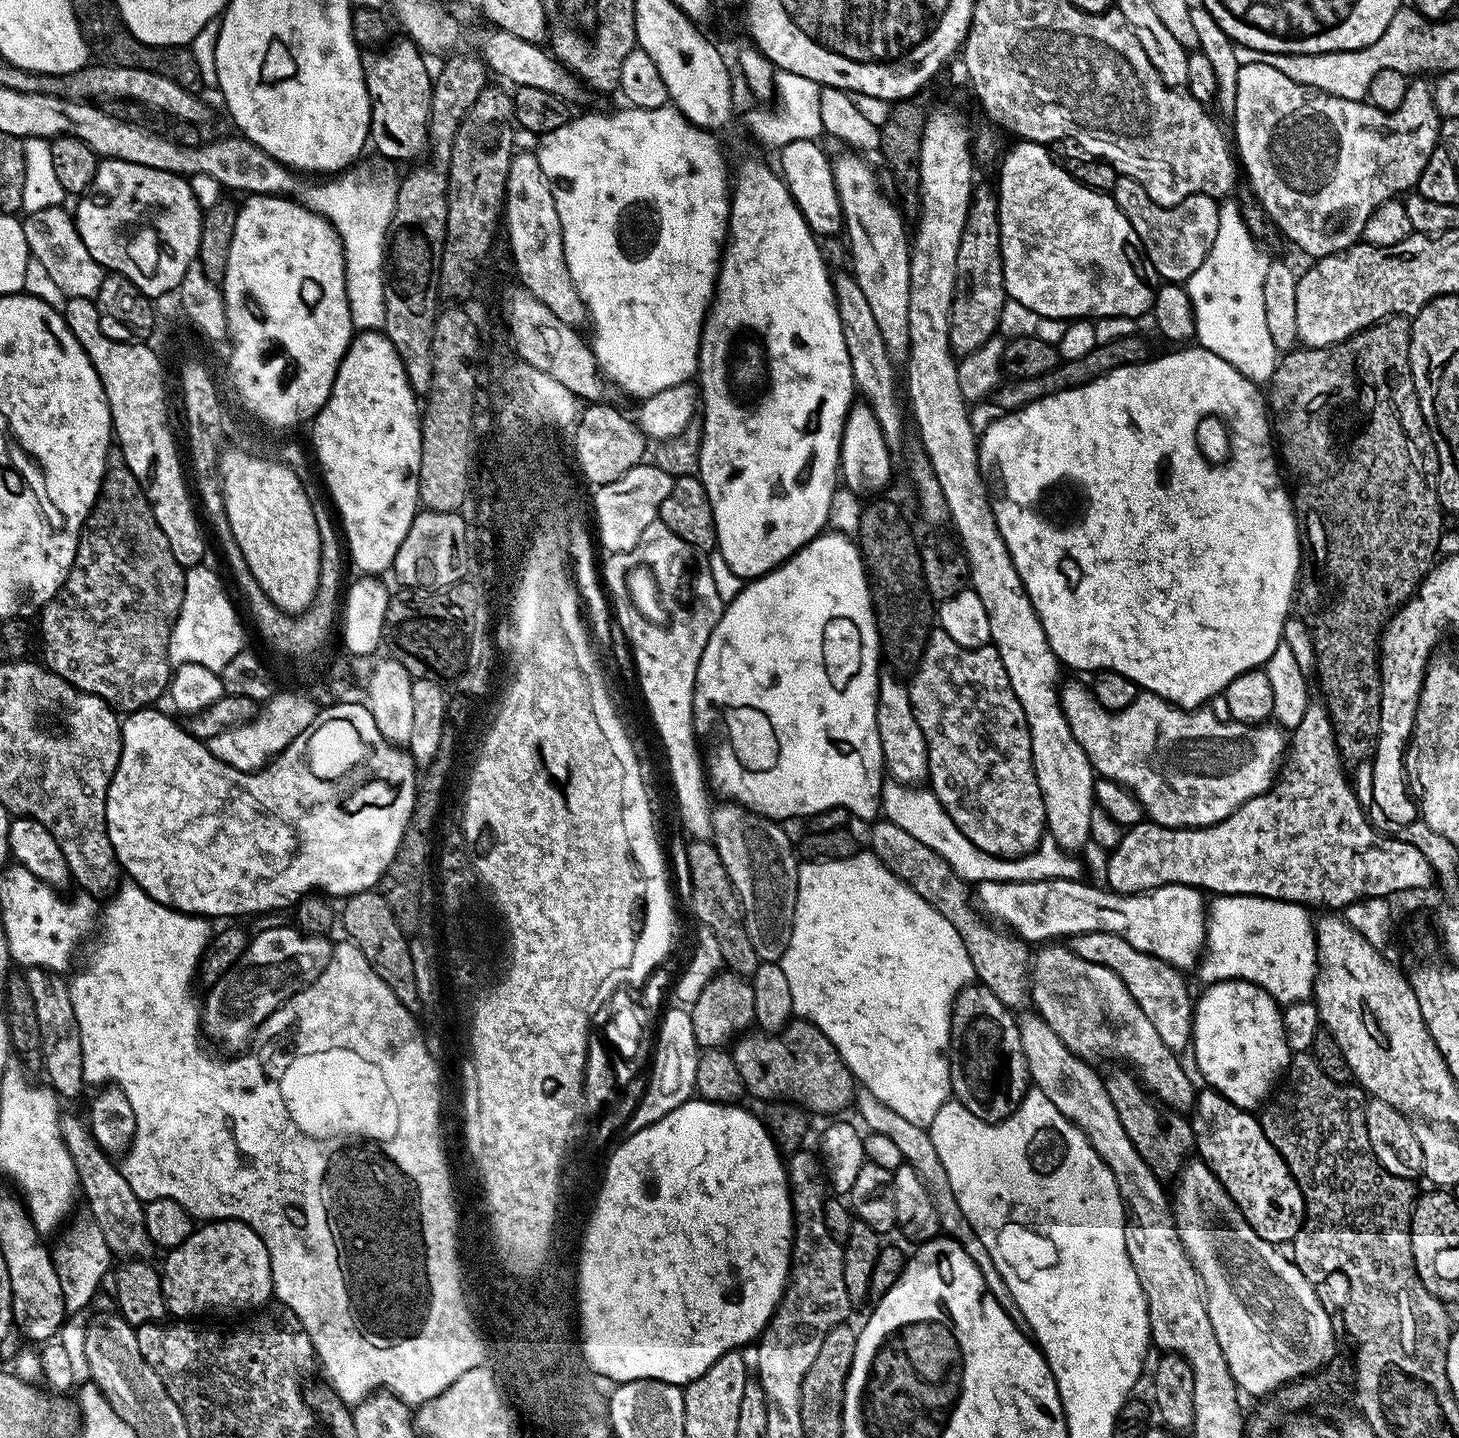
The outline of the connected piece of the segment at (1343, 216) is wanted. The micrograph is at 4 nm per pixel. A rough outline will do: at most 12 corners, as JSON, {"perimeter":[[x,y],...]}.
{"perimeter":[[1262,62],[1234,148],[1267,219],[1320,259],[1415,189],[1432,84],[1384,112]]}

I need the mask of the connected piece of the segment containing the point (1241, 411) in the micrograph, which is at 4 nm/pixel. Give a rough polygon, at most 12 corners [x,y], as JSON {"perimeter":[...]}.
{"perimeter":[[1199,346],[979,433],[1065,669],[1207,705],[1282,643],[1265,393]]}

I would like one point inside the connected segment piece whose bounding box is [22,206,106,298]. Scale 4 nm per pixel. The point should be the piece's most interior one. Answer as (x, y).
(52, 237)

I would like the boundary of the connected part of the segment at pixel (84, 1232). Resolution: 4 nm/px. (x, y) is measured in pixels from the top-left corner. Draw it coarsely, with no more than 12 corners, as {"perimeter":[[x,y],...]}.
{"perimeter":[[84,1216],[52,1254],[69,1314],[58,1339],[74,1380],[91,1379],[85,1317],[114,1254]]}

